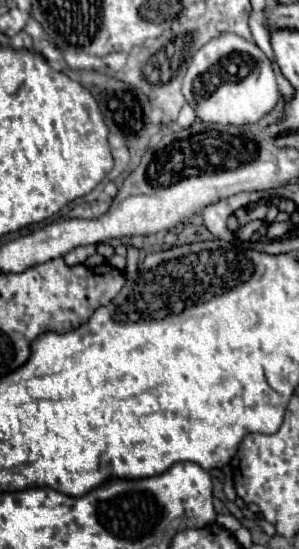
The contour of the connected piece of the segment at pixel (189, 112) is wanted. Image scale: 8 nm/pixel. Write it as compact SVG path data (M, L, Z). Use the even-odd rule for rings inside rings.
M187 104L187 106L181 108L181 112L179 112L179 116L177 116L177 124L179 124L181 128L189 128L193 122L195 122L195 114L193 114L193 108Z

